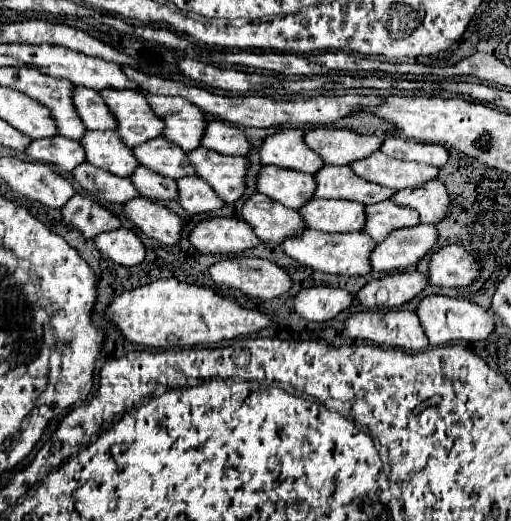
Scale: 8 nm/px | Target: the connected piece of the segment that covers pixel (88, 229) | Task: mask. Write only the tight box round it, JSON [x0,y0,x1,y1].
[60,194,120,238]

